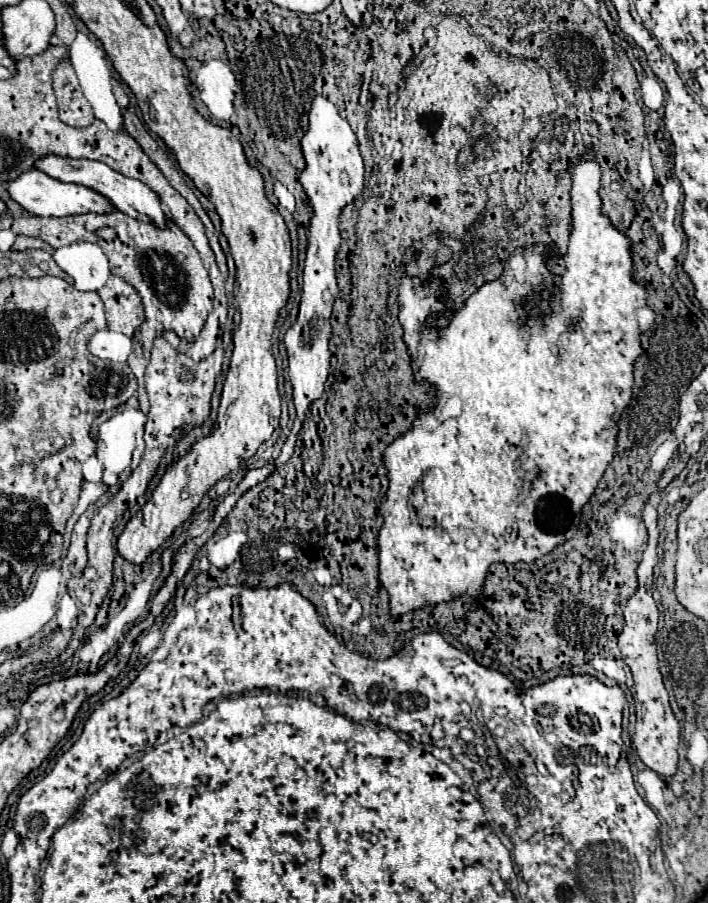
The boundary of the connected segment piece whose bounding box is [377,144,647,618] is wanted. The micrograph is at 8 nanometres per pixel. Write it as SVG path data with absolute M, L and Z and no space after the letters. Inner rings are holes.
M593 144L585 146L585 152L571 164L571 234L569 234L569 244L567 244L567 252L563 254L563 262L565 262L565 272L559 278L561 284L561 298L553 297L550 302L543 300L543 303L528 304L542 309L546 313L550 311L551 318L546 318L543 328L523 327L521 324L524 319L523 304L525 301L533 301L539 298L541 290L545 286L551 286L553 276L545 266L545 254L543 254L543 246L535 244L525 249L519 249L514 252L511 260L506 264L505 270L501 277L493 282L485 282L475 294L471 294L461 308L457 308L449 320L447 326L439 328L439 326L429 326L425 324L425 318L429 316L439 316L441 312L445 312L449 308L449 294L445 288L445 280L443 278L429 278L429 280L421 280L417 276L403 276L401 278L401 288L399 288L399 296L397 296L397 304L399 304L399 322L403 326L403 342L407 344L407 352L411 356L411 368L413 368L413 376L415 382L429 382L435 388L435 398L437 404L433 410L423 410L417 412L417 418L411 424L411 430L397 436L383 452L383 464L387 468L387 478L389 478L389 488L385 492L385 498L379 506L379 512L383 516L383 526L377 534L377 558L379 558L379 584L387 590L389 594L389 614L393 618L399 618L411 610L419 610L427 604L441 604L441 602L451 602L459 596L471 596L477 598L481 594L481 588L485 584L485 576L489 572L489 566L495 562L535 562L537 558L549 554L555 546L565 544L567 540L571 540L581 524L581 508L589 502L589 498L595 494L597 484L601 482L605 468L611 464L611 460L617 454L617 432L619 432L619 420L621 420L621 412L629 406L631 398L633 398L633 364L635 360L643 354L641 348L641 330L637 324L637 308L643 308L647 302L647 292L643 288L643 284L635 282L633 278L633 252L631 252L631 240L627 238L625 232L617 230L611 220L601 212L601 196L599 196L599 180L601 180L601 168L597 164L595 158L595 150ZM577 318L585 322L583 330L575 330L575 332L565 332L565 322ZM551 344L559 344L561 350L561 358L555 360L555 356L551 354ZM485 392L497 392L495 398L483 400Z

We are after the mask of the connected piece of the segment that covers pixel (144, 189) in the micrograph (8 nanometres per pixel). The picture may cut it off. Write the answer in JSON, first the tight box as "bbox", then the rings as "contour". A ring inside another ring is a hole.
{"bbox":[35,156,167,228],"contour":[[[45,156],[41,160],[35,162],[35,166],[49,174],[51,178],[57,178],[61,182],[73,182],[73,184],[81,184],[81,186],[87,186],[99,194],[103,194],[105,198],[109,198],[109,202],[121,210],[123,214],[135,218],[135,220],[141,220],[141,222],[151,222],[155,224],[157,228],[165,228],[167,226],[167,216],[165,216],[165,210],[161,206],[161,200],[157,196],[157,192],[153,192],[147,184],[143,184],[141,180],[133,180],[133,178],[127,178],[119,172],[115,172],[113,168],[109,168],[107,164],[103,162],[97,162],[97,160],[73,160],[73,158],[61,158],[61,156]]]}

